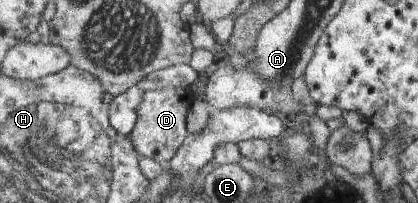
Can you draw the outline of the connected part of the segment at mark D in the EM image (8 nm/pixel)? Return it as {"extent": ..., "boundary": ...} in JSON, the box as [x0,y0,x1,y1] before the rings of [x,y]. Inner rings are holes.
{"extent":[130,88,197,164],"boundary":[[[183,88],[156,89],[144,94],[138,110],[136,127],[130,134],[134,147],[141,156],[158,160],[162,164],[169,162],[184,145],[190,135],[188,129],[188,112],[197,98],[191,90]]]}

